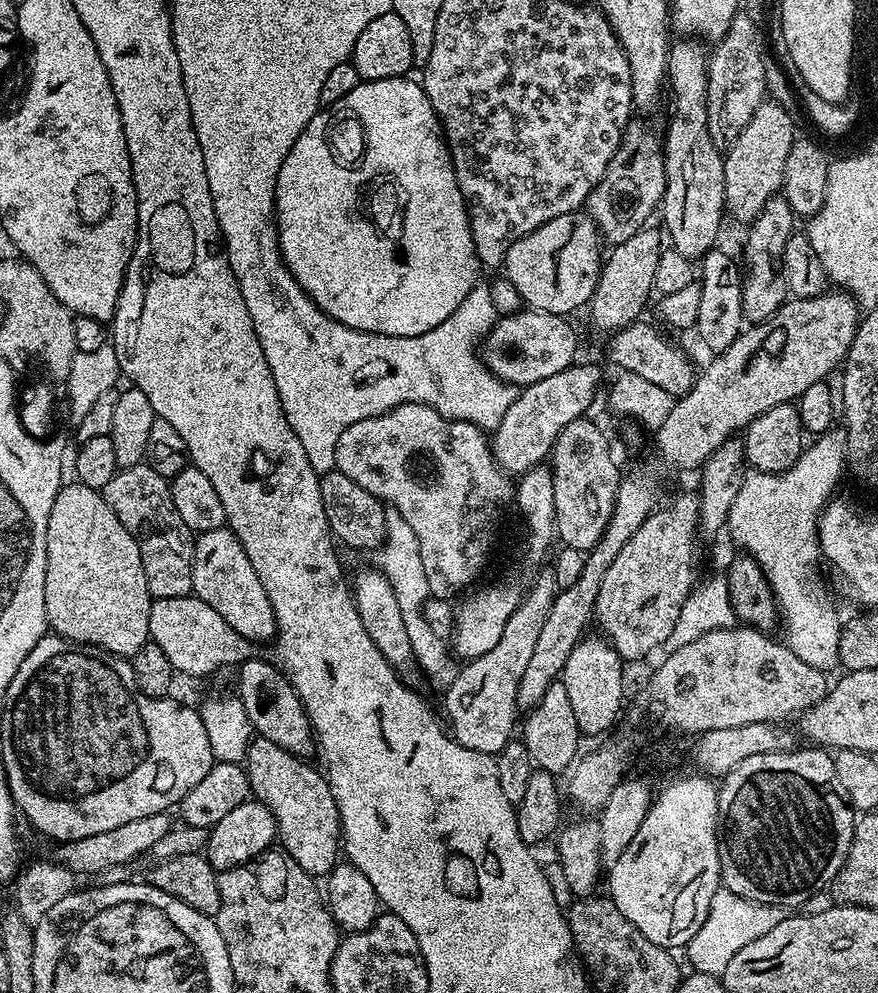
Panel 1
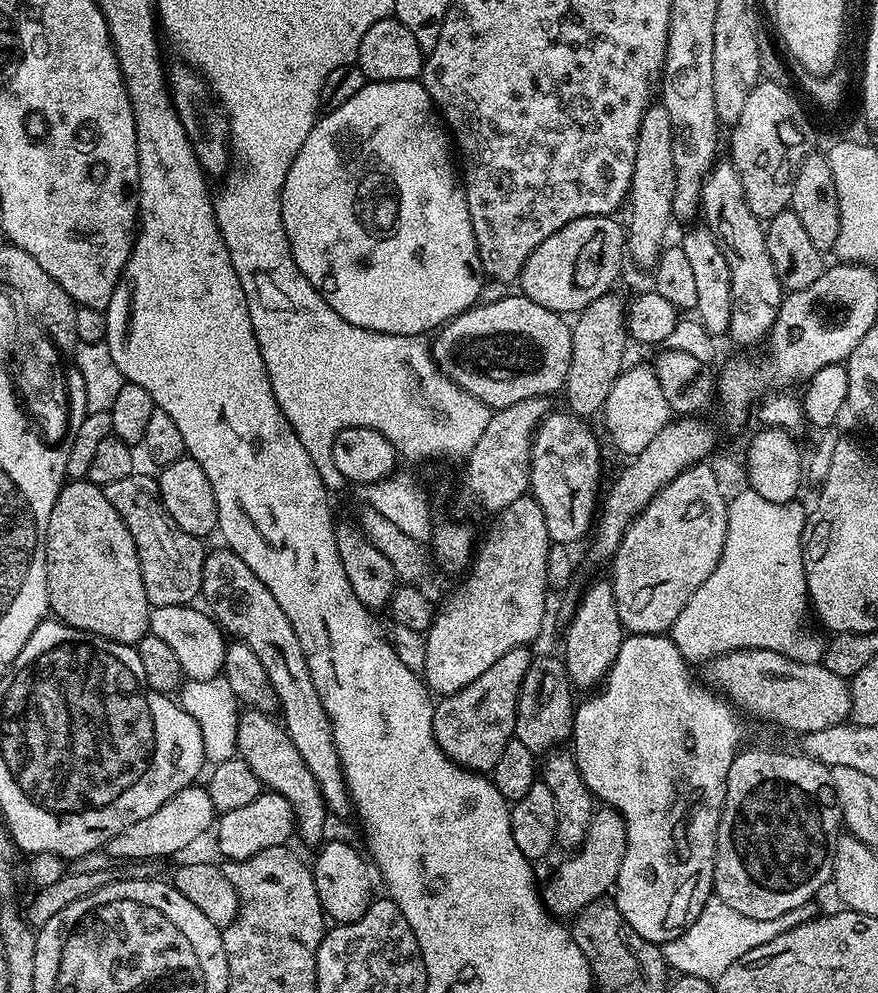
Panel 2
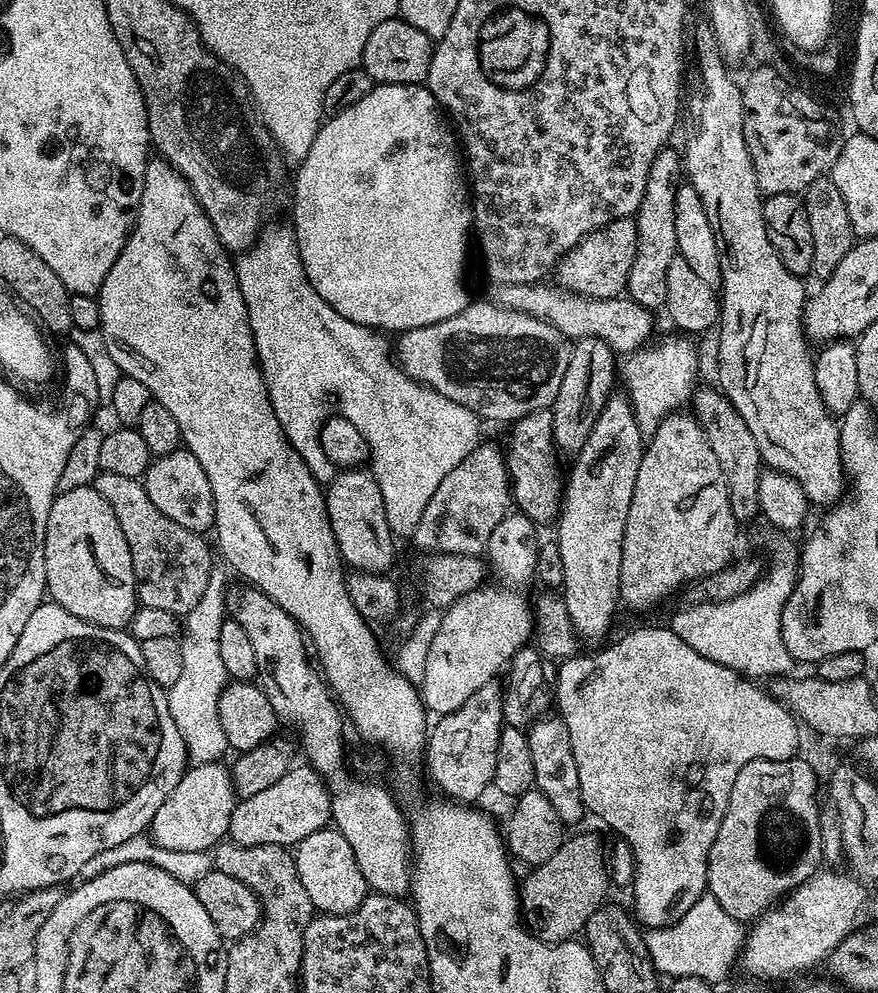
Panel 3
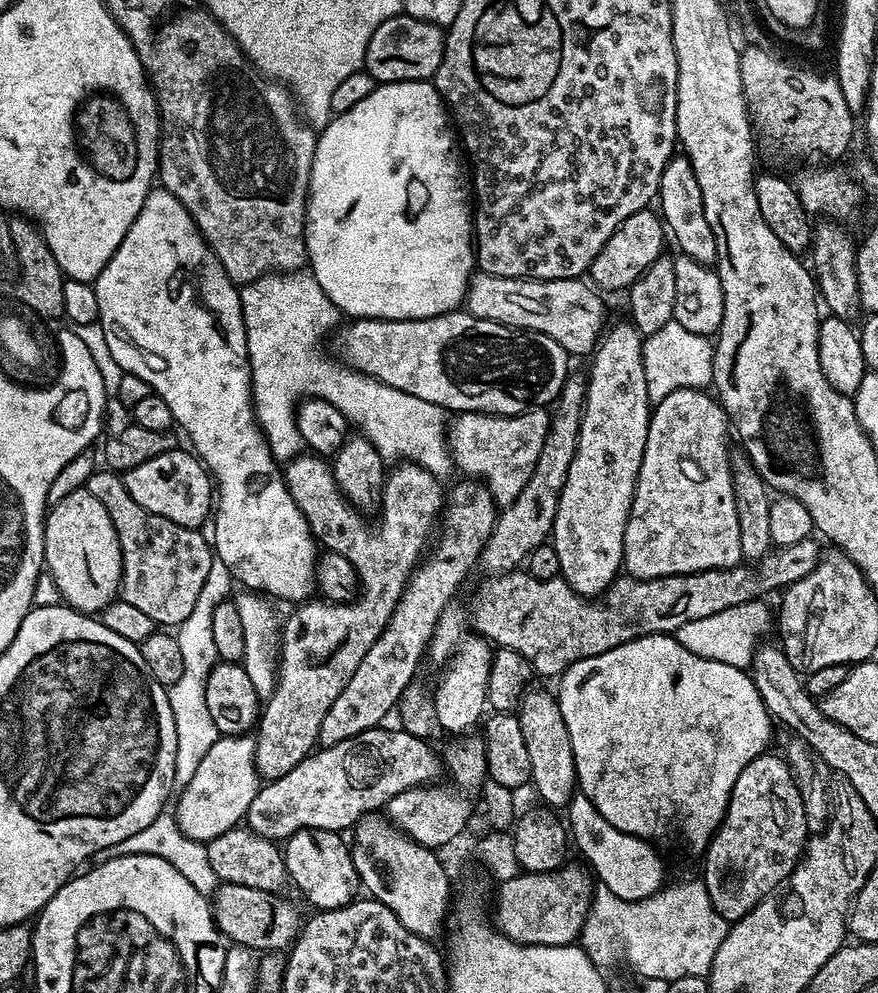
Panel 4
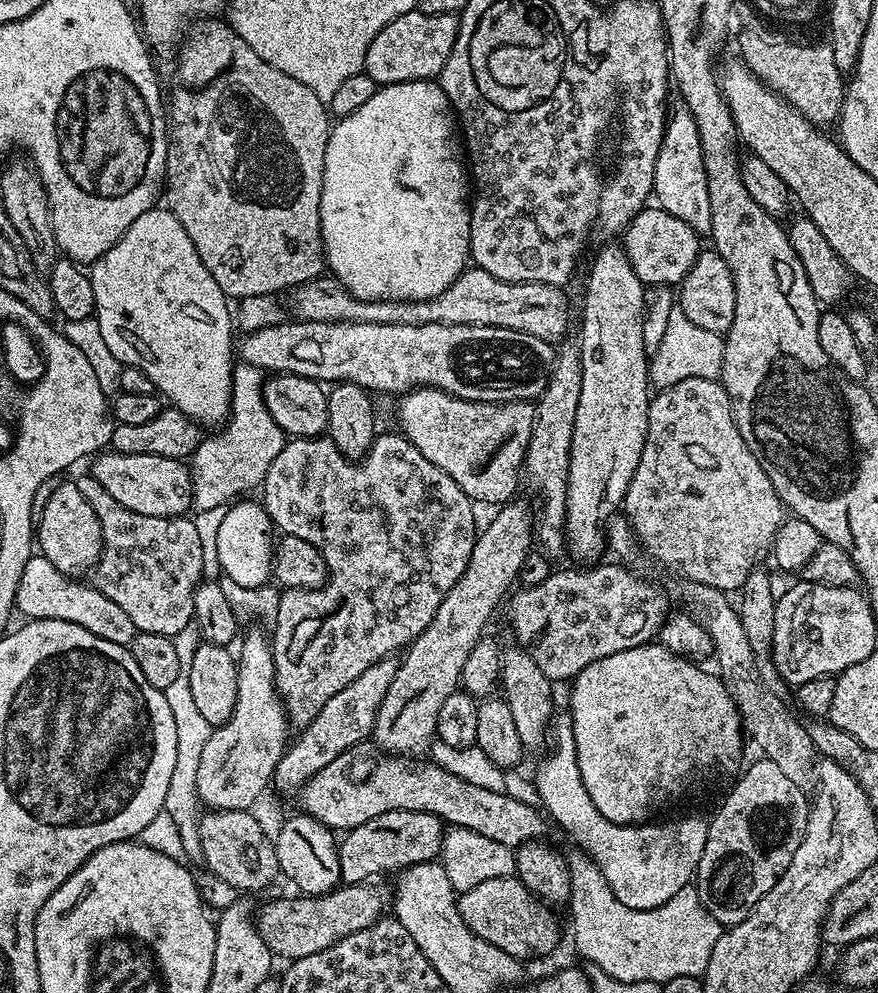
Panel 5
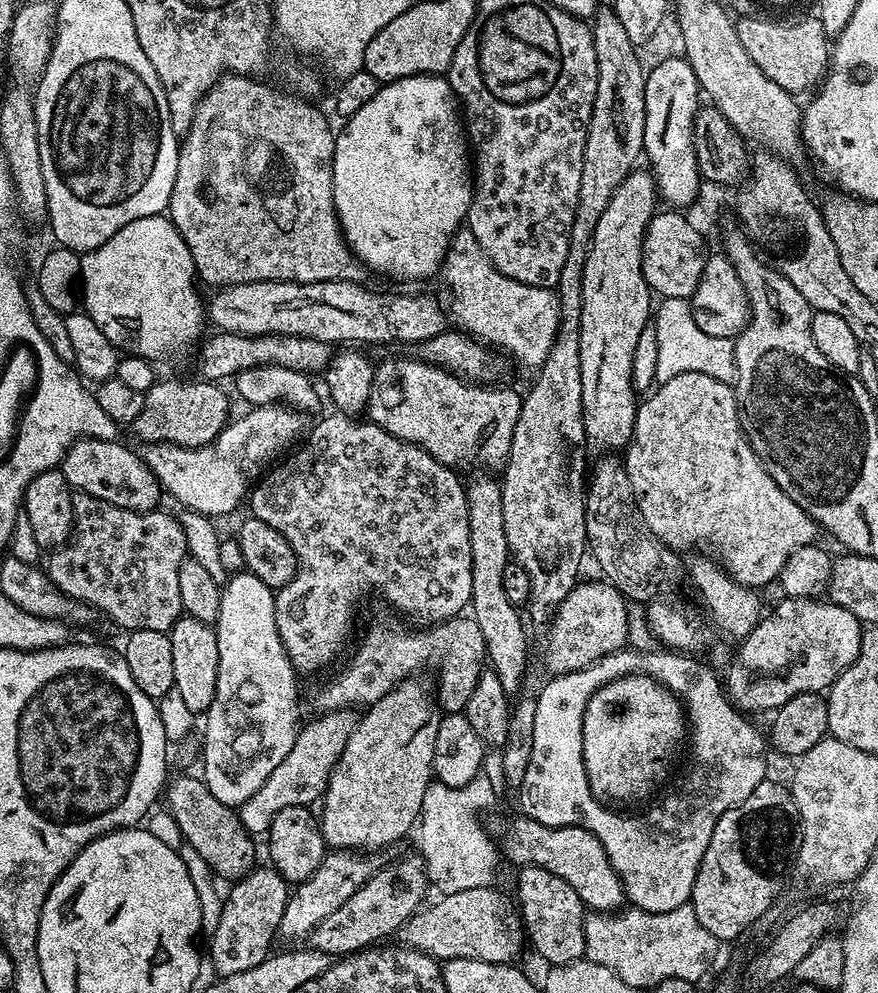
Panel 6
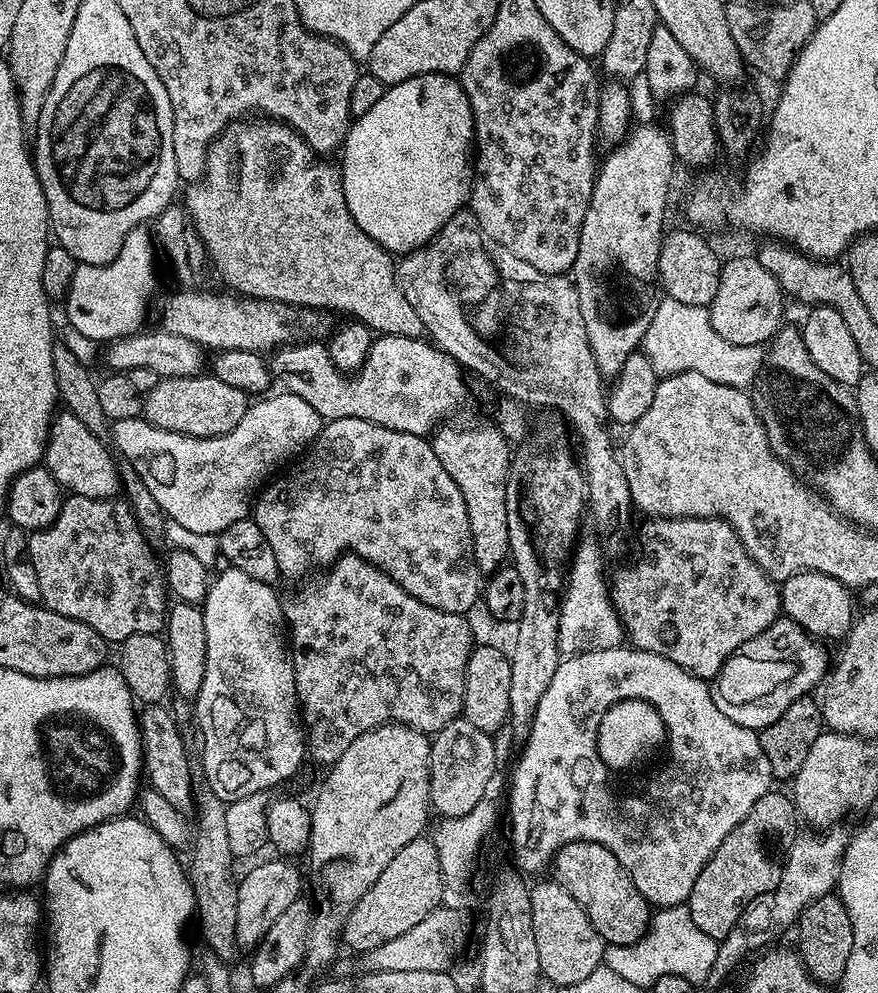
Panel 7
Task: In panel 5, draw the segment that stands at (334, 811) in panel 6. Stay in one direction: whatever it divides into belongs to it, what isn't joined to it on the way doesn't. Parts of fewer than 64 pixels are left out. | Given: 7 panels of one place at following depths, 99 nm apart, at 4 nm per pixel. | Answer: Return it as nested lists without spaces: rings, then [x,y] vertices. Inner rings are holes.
[[[516,503],[503,505],[497,511],[500,513],[485,528],[483,525],[479,529],[470,562],[454,584],[454,590],[446,594],[432,624],[426,626],[426,630],[403,653],[404,661],[399,661],[394,682],[390,682],[390,690],[376,715],[374,740],[385,753],[416,758],[419,752],[429,751],[429,745],[436,736],[438,710],[442,710],[442,702],[457,691],[470,650],[474,650],[481,636],[485,635],[487,628],[484,627],[492,611],[499,606],[504,595],[509,595],[508,587],[517,583],[522,562],[526,562],[528,553],[533,551],[533,509],[531,512],[526,505]]]

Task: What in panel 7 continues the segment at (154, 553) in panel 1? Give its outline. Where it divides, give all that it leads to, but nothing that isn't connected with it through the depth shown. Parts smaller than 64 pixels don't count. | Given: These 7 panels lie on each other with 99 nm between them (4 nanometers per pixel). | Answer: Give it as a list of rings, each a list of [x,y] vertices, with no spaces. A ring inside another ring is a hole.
[[[69,495],[61,503],[58,518],[54,518],[54,522],[50,526],[39,528],[37,532],[33,532],[28,536],[28,553],[30,554],[30,562],[34,562],[34,571],[38,574],[38,590],[40,591],[40,600],[43,607],[54,610],[66,618],[74,618],[78,622],[86,622],[86,626],[90,626],[95,630],[105,642],[119,642],[130,638],[134,634],[159,633],[166,624],[166,613],[170,607],[170,593],[164,582],[161,561],[159,559],[156,561],[156,556],[152,553],[152,548],[148,545],[148,541],[150,541],[149,537],[140,528],[135,514],[132,513],[132,509],[123,499],[109,498],[99,500],[98,498]]]

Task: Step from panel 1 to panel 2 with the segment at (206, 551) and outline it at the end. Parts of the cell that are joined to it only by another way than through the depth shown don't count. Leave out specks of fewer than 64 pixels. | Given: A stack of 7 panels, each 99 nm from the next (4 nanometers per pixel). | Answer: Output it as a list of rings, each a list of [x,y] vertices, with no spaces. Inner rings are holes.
[[[220,546],[217,552],[209,551],[204,557],[202,570],[202,600],[205,600],[207,611],[217,624],[233,641],[250,646],[262,662],[266,674],[270,674],[270,686],[274,686],[279,715],[282,717],[284,731],[294,742],[302,762],[310,766],[310,774],[324,795],[324,802],[333,817],[344,816],[353,811],[352,798],[344,781],[344,771],[338,758],[338,750],[332,737],[332,723],[318,698],[314,678],[310,678],[310,666],[306,666],[306,654],[290,626],[290,618],[278,606],[278,601],[270,590],[227,547]],[[232,635],[232,636],[231,636]],[[284,715],[284,716],[283,716]]]

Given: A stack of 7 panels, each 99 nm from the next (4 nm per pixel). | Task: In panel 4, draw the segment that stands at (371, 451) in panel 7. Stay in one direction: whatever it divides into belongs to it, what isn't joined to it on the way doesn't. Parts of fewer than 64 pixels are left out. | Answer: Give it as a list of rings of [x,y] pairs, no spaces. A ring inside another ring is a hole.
[[[301,454],[283,465],[284,485],[290,492],[290,498],[294,498],[300,513],[306,518],[312,535],[325,549],[341,552],[354,566],[358,581],[358,595],[354,602],[325,602],[320,598],[312,598],[307,602],[297,603],[293,607],[296,609],[288,617],[283,617],[282,627],[279,629],[279,669],[276,673],[276,691],[272,697],[263,701],[262,711],[258,717],[258,731],[254,736],[256,772],[265,781],[282,778],[282,774],[294,770],[298,762],[312,755],[320,739],[322,718],[326,718],[330,706],[334,706],[334,698],[342,694],[354,670],[358,670],[358,662],[366,658],[366,650],[370,650],[370,646],[378,642],[378,634],[382,634],[386,622],[390,622],[390,614],[394,614],[404,593],[404,586],[425,555],[430,537],[441,519],[442,509],[446,503],[446,492],[445,489],[440,489],[441,481],[438,477],[417,464],[400,462],[393,468],[396,469],[393,472],[391,469],[387,473],[384,493],[380,496],[378,505],[380,521],[377,524],[367,524],[360,517],[363,515],[340,493],[340,487],[332,477],[327,459],[315,454]]]

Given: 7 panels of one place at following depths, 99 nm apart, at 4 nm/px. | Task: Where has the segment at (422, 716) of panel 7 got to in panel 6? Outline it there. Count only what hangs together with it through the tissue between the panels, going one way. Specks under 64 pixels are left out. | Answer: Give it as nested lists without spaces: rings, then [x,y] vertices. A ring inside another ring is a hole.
[[[392,616],[374,621],[368,633],[361,638],[360,645],[351,649],[352,657],[350,652],[343,661],[344,669],[329,684],[317,690],[316,704],[321,713],[338,712],[356,706],[352,704],[367,706],[378,702],[390,694],[390,690],[394,690],[401,680],[419,673],[416,671],[428,663],[436,664],[440,671],[439,707],[448,714],[463,713],[466,702],[470,702],[470,694],[474,694],[474,686],[478,686],[478,678],[486,671],[486,638],[482,638],[478,622],[471,618],[453,618],[428,627],[417,627],[417,632],[411,632],[407,623]]]

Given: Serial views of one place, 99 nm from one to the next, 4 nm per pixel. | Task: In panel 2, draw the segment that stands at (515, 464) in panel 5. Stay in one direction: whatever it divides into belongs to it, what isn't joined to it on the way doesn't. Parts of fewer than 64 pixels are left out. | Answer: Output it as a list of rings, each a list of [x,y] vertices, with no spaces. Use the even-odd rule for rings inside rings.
[[[554,410],[537,425],[532,436],[530,495],[542,506],[542,518],[553,544],[576,546],[594,528],[592,503],[602,492],[600,444],[584,424],[587,423],[581,417],[568,410]]]

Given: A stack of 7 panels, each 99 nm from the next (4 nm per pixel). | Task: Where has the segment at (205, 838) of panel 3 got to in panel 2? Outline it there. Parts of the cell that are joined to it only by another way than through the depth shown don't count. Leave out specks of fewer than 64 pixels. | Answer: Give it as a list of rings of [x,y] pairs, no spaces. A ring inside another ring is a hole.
[[[189,786],[182,789],[174,798],[170,798],[150,818],[142,818],[142,822],[134,822],[134,826],[126,826],[122,834],[110,838],[106,852],[116,862],[158,862],[162,856],[172,856],[183,848],[188,848],[204,831],[213,827],[218,813],[210,802],[207,787]]]

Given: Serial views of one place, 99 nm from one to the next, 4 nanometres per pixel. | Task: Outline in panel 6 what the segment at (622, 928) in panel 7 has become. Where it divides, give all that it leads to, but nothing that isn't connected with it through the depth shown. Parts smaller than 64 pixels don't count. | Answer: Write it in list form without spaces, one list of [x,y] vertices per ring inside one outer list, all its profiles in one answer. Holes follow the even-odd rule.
[[[523,814],[517,817],[517,820],[509,822],[504,837],[499,837],[498,840],[503,853],[508,854],[510,863],[516,864],[515,866],[542,866],[542,870],[558,874],[558,878],[574,886],[585,909],[594,912],[614,912],[625,907],[626,897],[620,875],[614,870],[602,842],[598,842],[598,838],[590,834],[590,830],[578,826],[551,828],[542,826],[542,822],[534,822]]]

